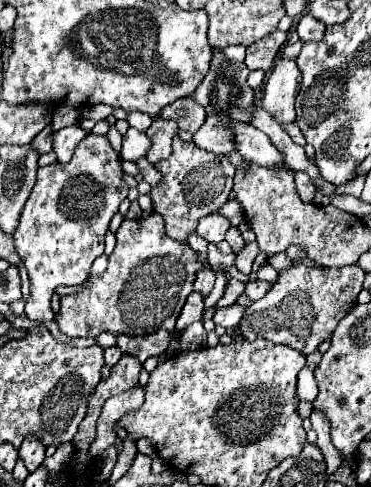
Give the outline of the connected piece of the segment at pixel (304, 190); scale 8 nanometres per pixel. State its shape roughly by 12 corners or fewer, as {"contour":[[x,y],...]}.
{"contour":[[303,171],[295,172],[295,184],[304,203],[312,203],[315,187]]}

